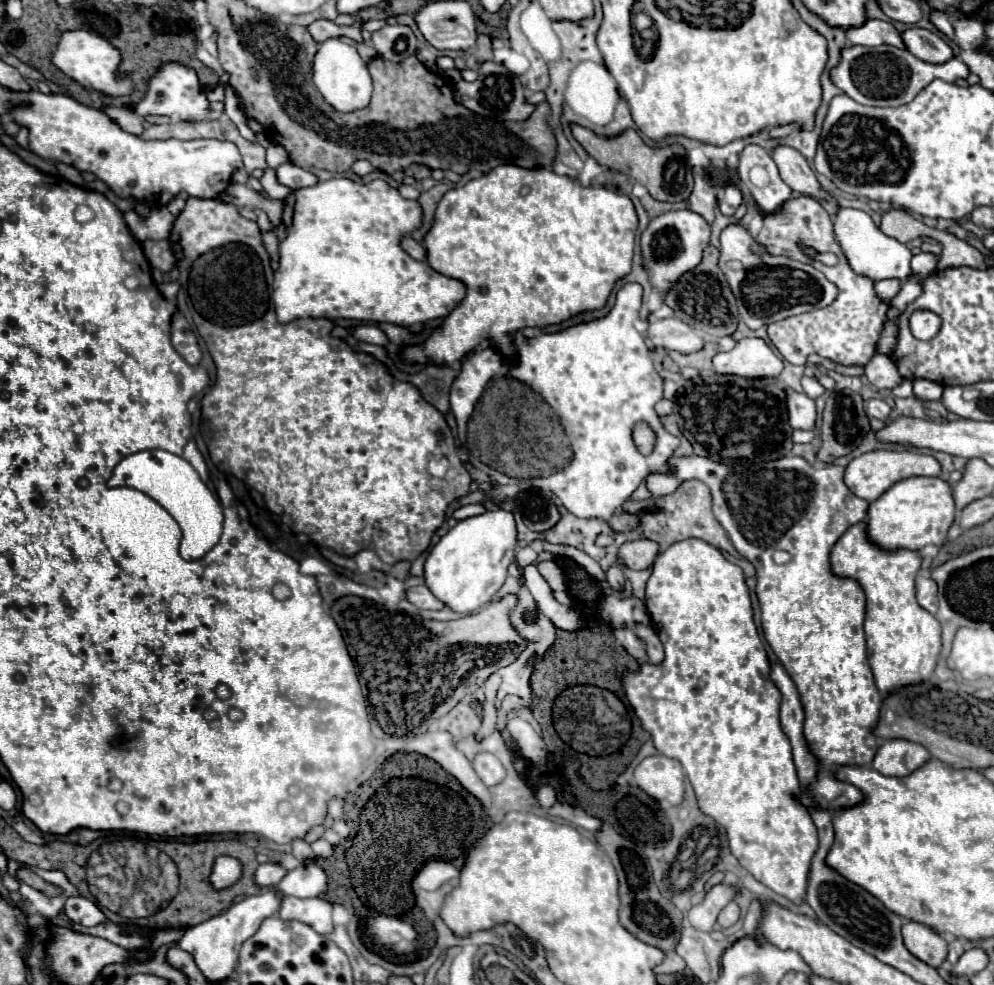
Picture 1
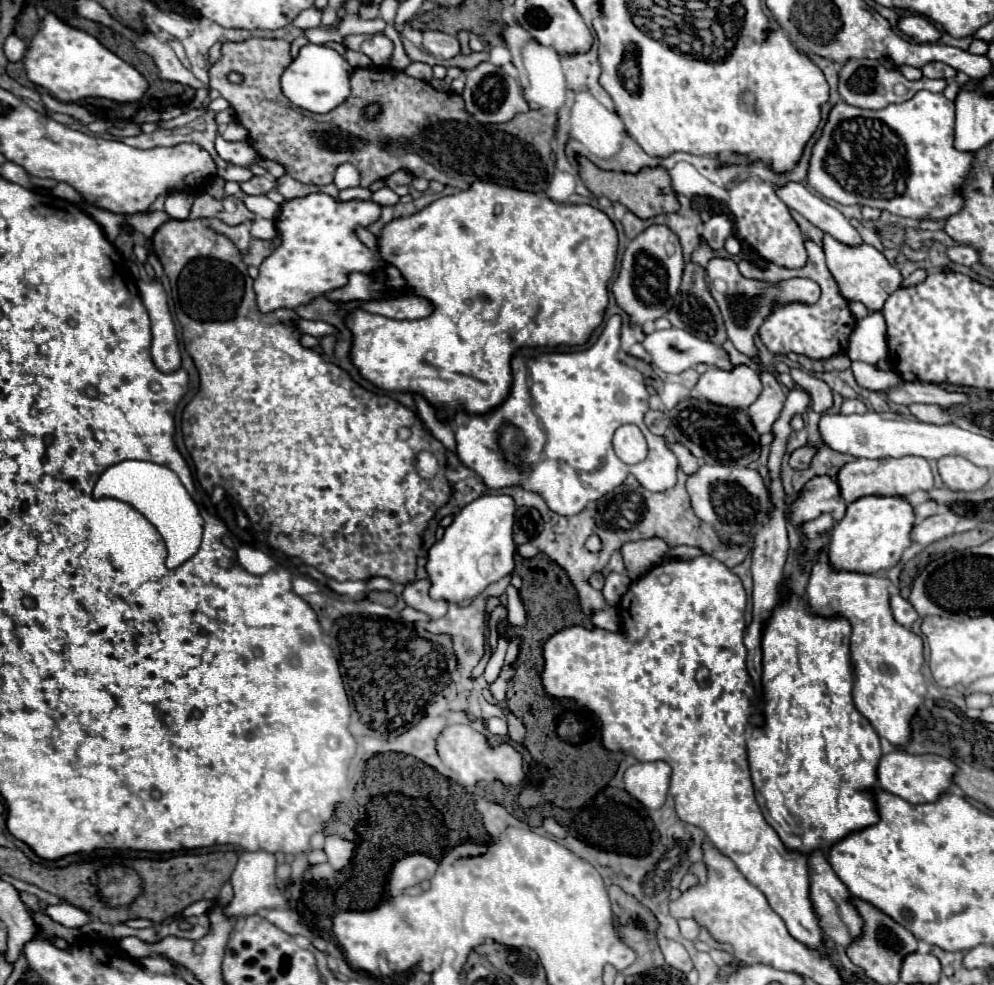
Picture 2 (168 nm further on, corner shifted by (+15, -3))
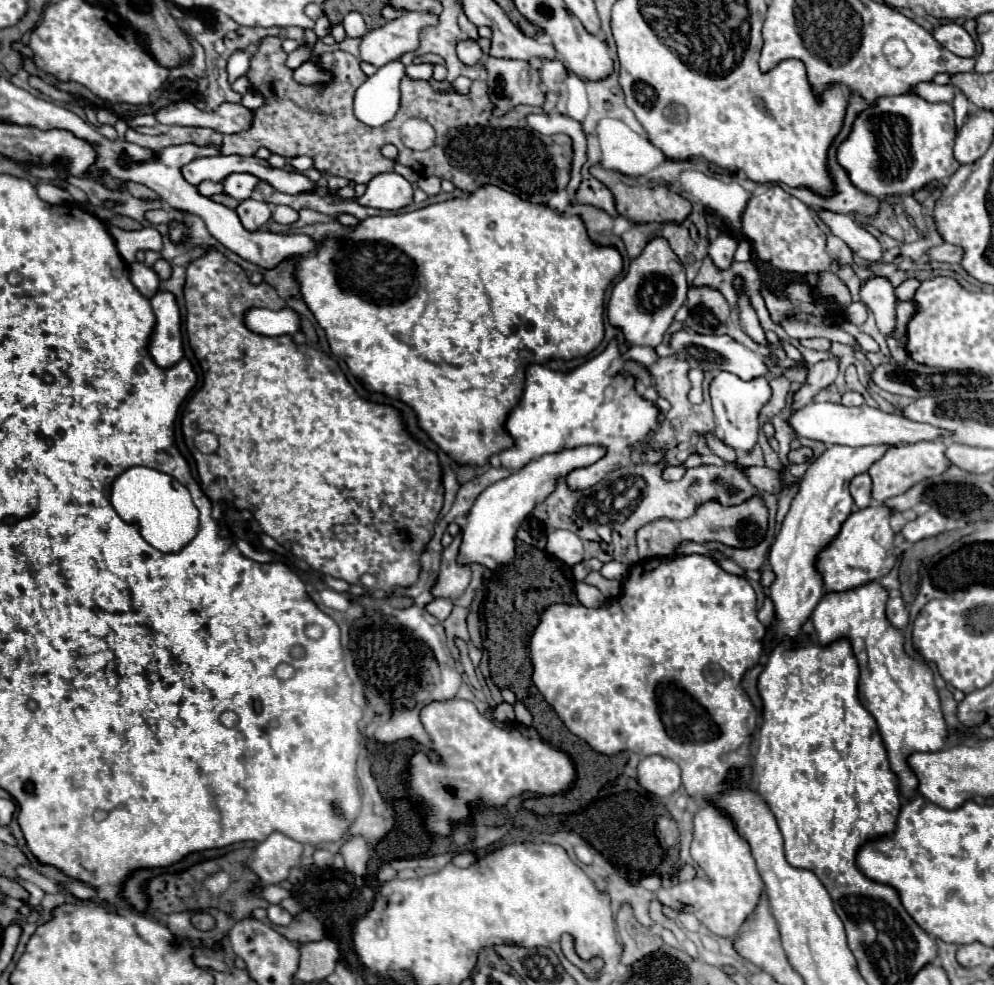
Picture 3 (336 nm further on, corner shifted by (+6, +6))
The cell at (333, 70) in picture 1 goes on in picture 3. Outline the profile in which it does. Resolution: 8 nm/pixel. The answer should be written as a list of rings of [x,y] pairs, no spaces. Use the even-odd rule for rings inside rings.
[[[304,62],[294,70],[294,80],[298,84],[324,84],[330,82],[330,72],[320,70],[318,62]]]

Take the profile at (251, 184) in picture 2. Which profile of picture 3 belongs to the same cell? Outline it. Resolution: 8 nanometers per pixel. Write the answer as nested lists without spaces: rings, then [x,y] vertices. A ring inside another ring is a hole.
[[[230,174],[222,180],[222,192],[242,202],[250,198],[256,184],[258,184],[258,178],[250,178],[250,174]]]

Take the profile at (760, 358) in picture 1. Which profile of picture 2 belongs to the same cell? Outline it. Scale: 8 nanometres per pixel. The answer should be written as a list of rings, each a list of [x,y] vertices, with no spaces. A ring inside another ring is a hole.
[[[733,365],[731,371],[709,367],[697,381],[697,385],[691,391],[691,397],[694,399],[709,399],[711,403],[721,403],[729,407],[749,407],[757,395],[761,393],[761,375],[759,369],[751,369],[749,365]]]

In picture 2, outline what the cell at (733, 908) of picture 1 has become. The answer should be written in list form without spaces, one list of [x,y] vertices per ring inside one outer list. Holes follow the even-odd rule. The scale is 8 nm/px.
[[[681,919],[681,921],[679,921],[679,927],[681,927],[683,937],[687,937],[687,939],[697,939],[697,935],[699,935],[701,929],[703,929],[695,919]]]

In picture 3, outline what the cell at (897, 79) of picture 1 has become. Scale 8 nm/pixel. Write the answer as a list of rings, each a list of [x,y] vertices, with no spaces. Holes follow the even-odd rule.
[[[922,82],[922,86],[918,86],[916,94],[920,98],[924,98],[926,102],[952,102],[954,100],[954,86],[938,86],[938,84],[930,84],[930,82]]]

